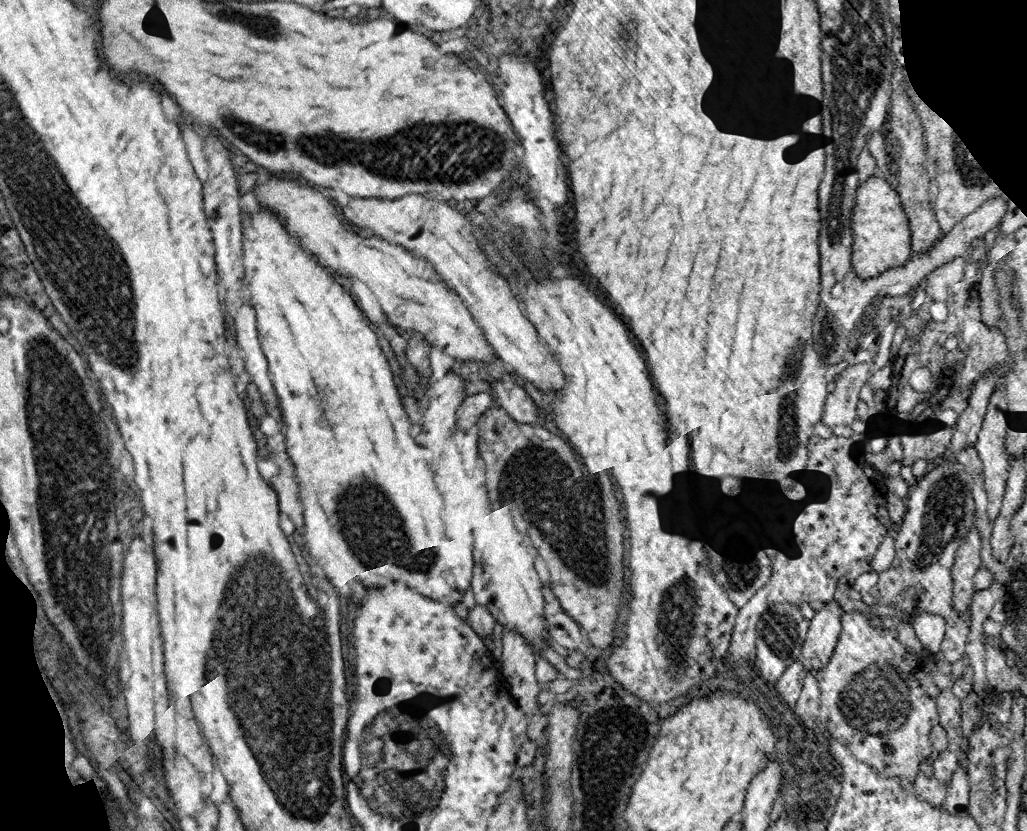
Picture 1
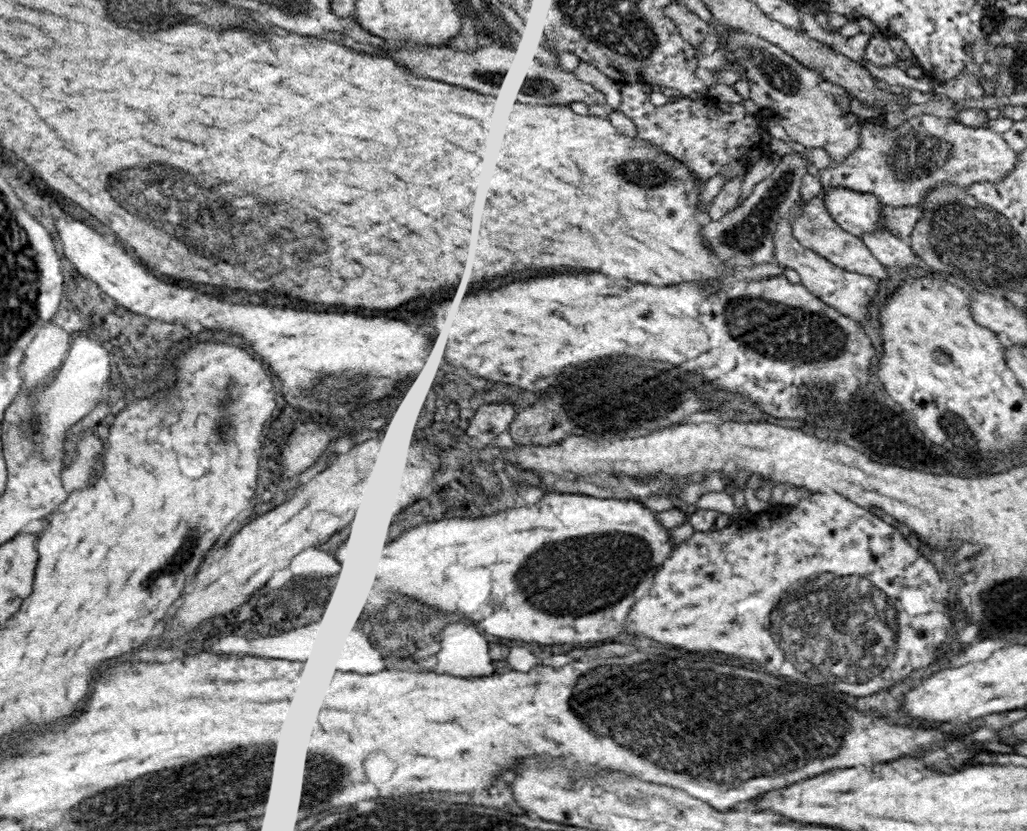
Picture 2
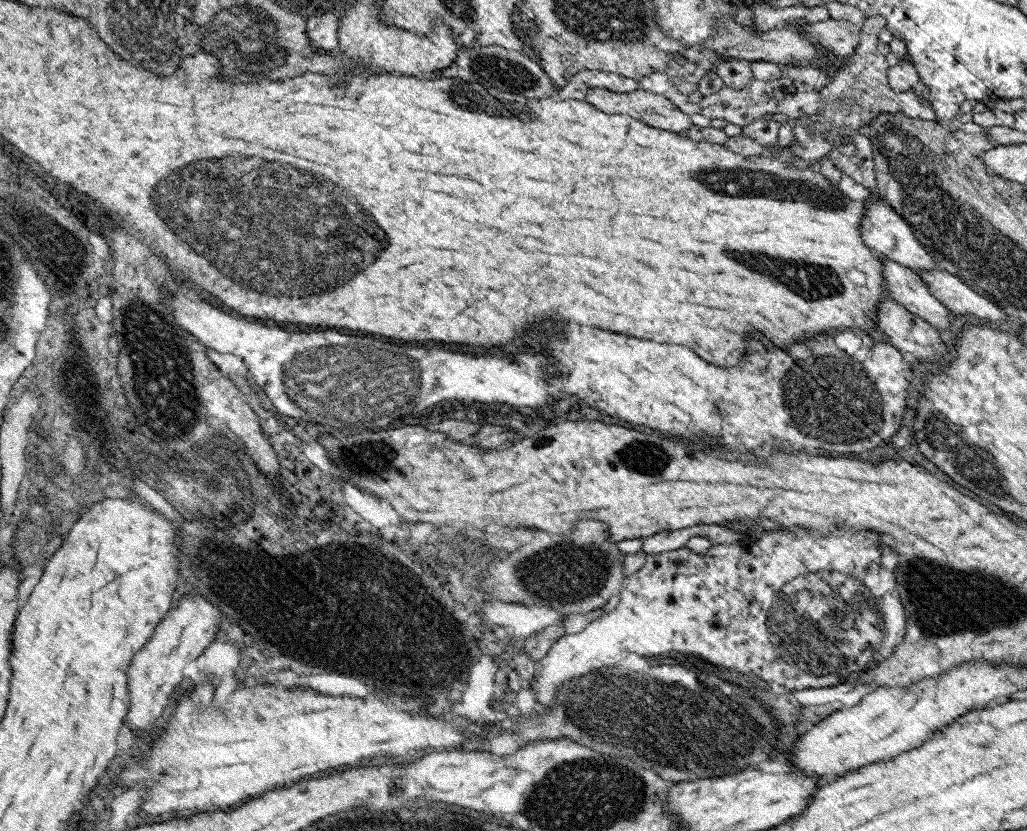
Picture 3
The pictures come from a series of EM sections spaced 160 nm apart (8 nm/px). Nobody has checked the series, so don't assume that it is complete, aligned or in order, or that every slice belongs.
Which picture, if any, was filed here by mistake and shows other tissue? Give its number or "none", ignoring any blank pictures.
none

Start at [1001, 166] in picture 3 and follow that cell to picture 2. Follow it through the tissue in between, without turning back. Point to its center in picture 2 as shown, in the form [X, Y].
[899, 165]

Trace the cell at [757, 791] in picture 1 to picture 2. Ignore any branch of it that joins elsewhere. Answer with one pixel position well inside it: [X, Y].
[999, 316]

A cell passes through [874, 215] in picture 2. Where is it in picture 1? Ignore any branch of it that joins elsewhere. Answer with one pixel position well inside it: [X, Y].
[824, 628]

